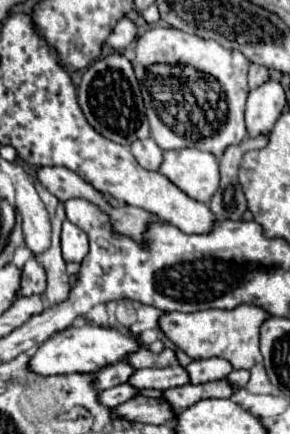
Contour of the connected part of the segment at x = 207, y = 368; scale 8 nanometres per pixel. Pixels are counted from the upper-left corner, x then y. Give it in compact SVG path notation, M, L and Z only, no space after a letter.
M207 358L207 360L193 360L185 370L189 370L189 378L193 384L207 384L227 378L233 372L233 366L223 358Z

